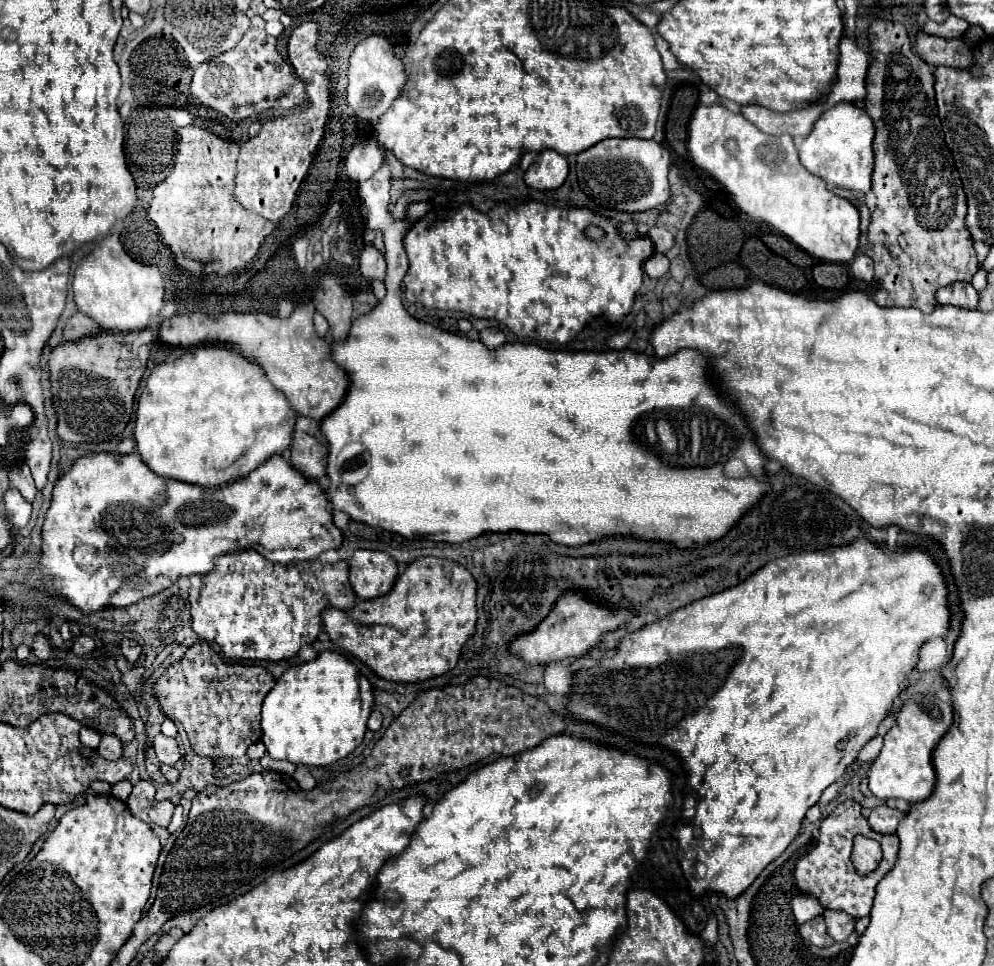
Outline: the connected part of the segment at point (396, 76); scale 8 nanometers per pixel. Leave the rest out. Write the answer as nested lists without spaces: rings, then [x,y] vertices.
[[[369,36],[361,40],[349,56],[349,86],[347,86],[347,102],[353,112],[367,122],[377,122],[383,116],[393,100],[403,92],[409,76],[405,72],[405,64],[395,56],[395,46],[385,36]]]

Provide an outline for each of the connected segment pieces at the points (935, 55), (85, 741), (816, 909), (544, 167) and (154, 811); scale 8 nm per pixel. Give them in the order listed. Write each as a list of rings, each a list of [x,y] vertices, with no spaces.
[[[919,34],[915,42],[917,54],[931,66],[947,66],[947,68],[971,68],[973,52],[971,46],[961,38],[937,38],[929,34]]]
[[[81,728],[81,732],[79,732],[79,738],[81,738],[81,744],[83,746],[87,746],[87,748],[97,748],[99,746],[99,742],[101,742],[101,734],[99,732],[95,732],[93,728]]]
[[[797,894],[791,900],[791,908],[793,908],[793,914],[795,914],[799,924],[805,924],[805,922],[813,920],[815,916],[821,916],[823,910],[825,910],[821,906],[821,902],[815,896],[809,896],[809,894]]]
[[[543,150],[537,154],[535,162],[527,168],[523,180],[529,188],[535,190],[555,190],[565,182],[567,172],[569,172],[567,160],[561,154],[553,150]]]
[[[169,800],[155,802],[155,804],[149,808],[149,818],[151,818],[155,824],[159,824],[159,826],[167,828],[167,826],[169,826],[169,822],[171,822],[173,810],[175,810],[175,804],[173,804],[173,802],[169,802]]]

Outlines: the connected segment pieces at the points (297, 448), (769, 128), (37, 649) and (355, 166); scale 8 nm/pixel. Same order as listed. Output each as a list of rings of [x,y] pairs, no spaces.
[[[297,416],[293,430],[293,444],[289,448],[289,462],[307,478],[323,478],[327,472],[327,440],[321,436],[319,422]]]
[[[821,96],[821,100],[817,100],[817,104],[809,104],[809,108],[799,108],[799,110],[783,112],[783,114],[777,114],[773,110],[751,104],[751,106],[743,106],[741,114],[765,134],[807,136],[811,132],[813,124],[819,120],[825,102],[827,102],[827,98]]]
[[[35,636],[35,642],[33,642],[33,652],[35,652],[35,656],[39,658],[39,660],[49,660],[53,654],[55,654],[55,650],[51,648],[51,644],[49,644],[49,640],[45,638],[45,636]]]
[[[373,140],[361,142],[361,144],[353,146],[353,150],[345,158],[347,176],[355,182],[367,180],[383,166],[383,160],[385,160],[385,154]]]

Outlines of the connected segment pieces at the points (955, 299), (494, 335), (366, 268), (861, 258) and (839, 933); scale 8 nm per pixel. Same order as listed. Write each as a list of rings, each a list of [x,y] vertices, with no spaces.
[[[957,282],[945,286],[937,292],[937,300],[941,306],[955,306],[955,308],[977,308],[977,290],[971,284]]]
[[[487,328],[487,330],[483,330],[483,332],[479,334],[479,340],[481,340],[489,350],[495,350],[495,348],[499,348],[499,346],[505,344],[505,334],[503,334],[501,330],[497,330],[497,328]]]
[[[365,246],[359,258],[361,274],[369,280],[385,280],[385,258],[377,252],[375,246]]]
[[[857,254],[853,264],[851,264],[851,274],[857,278],[857,280],[863,280],[863,282],[871,282],[873,280],[873,260],[865,254]]]
[[[825,910],[825,924],[827,932],[835,942],[845,942],[849,934],[855,930],[855,918],[849,916],[847,912],[837,912],[837,910]]]

